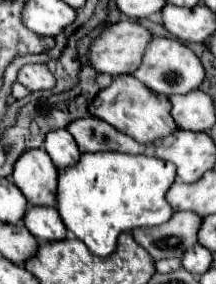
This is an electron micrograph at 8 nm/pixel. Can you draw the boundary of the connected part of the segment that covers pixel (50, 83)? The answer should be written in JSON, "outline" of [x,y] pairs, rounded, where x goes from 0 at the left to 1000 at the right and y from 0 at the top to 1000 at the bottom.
{"outline":[[[116,229],[88,257],[88,292],[134,320],[218,320],[255,306],[255,271],[218,229]]]}

